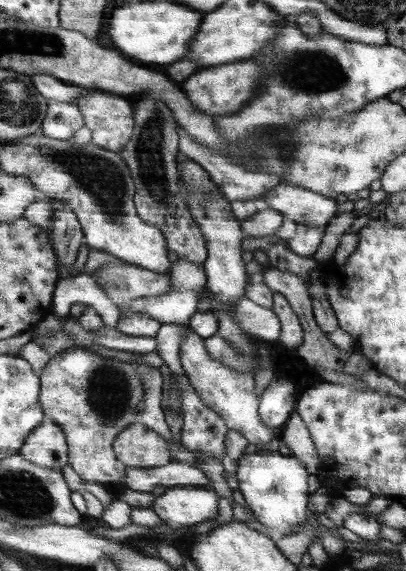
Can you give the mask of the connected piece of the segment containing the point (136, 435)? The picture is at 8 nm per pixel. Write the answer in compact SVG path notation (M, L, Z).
M138 422L117 437L114 450L129 468L164 467L172 460L166 440Z

